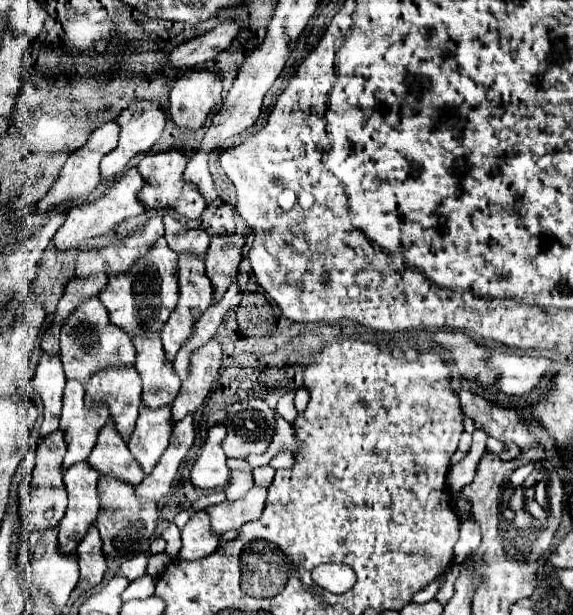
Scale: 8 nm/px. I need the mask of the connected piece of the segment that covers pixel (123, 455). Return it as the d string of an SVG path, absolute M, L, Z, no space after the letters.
M112 420L100 430L98 442L88 458L88 462L100 472L100 474L112 474L128 484L140 484L144 478L144 472L140 472L140 464L132 458L132 452L128 450L128 444L120 434L116 434L116 426L112 426Z

